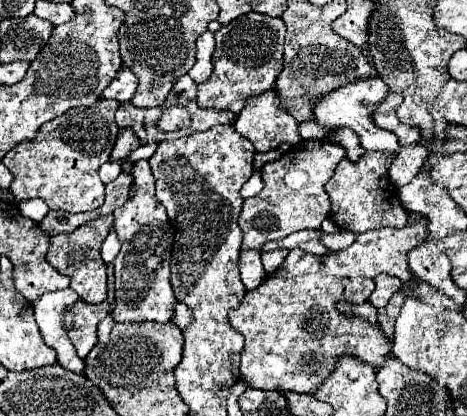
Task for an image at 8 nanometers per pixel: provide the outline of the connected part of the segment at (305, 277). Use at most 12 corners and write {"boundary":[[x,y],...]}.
{"boundary":[[429,220],[359,234],[333,254],[291,250],[229,312],[240,376],[317,392],[353,354],[391,354],[343,316],[381,272],[409,282]]}

